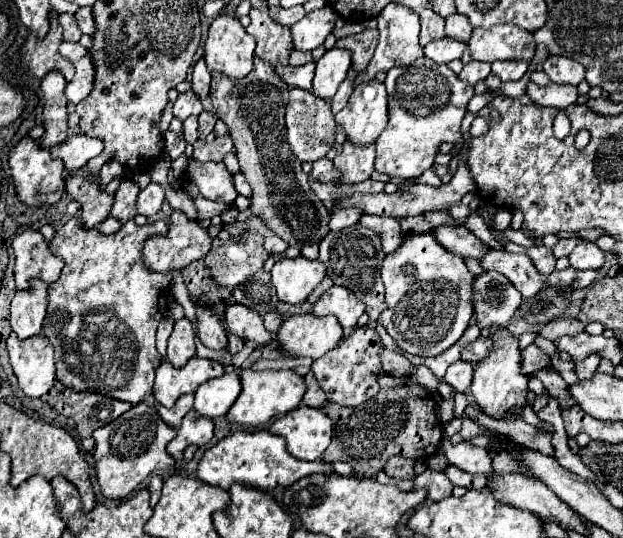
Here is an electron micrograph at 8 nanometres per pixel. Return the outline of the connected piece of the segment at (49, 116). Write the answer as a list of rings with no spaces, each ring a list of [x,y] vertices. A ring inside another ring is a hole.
[[[50,71],[40,81],[40,91],[44,95],[44,137],[40,139],[40,145],[44,149],[50,149],[54,145],[60,145],[68,137],[68,111],[66,111],[66,97],[64,97],[64,75],[60,71]]]

